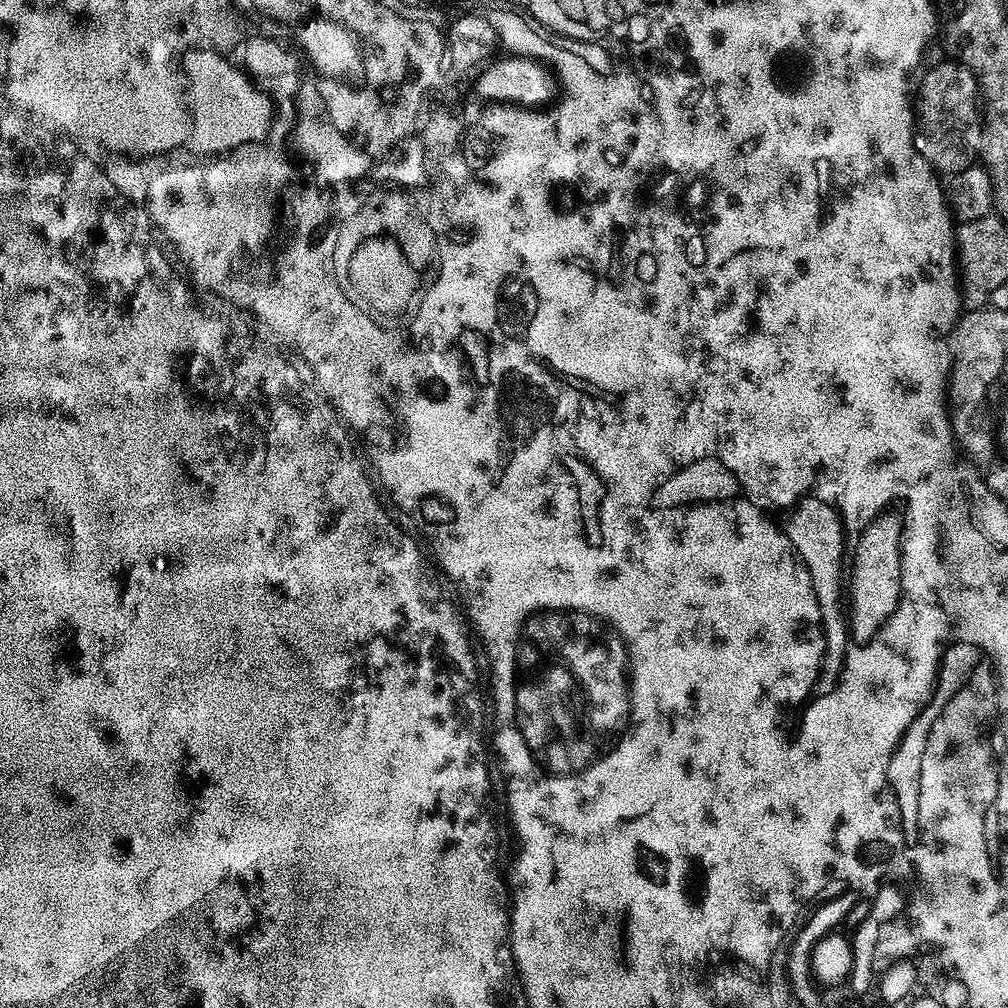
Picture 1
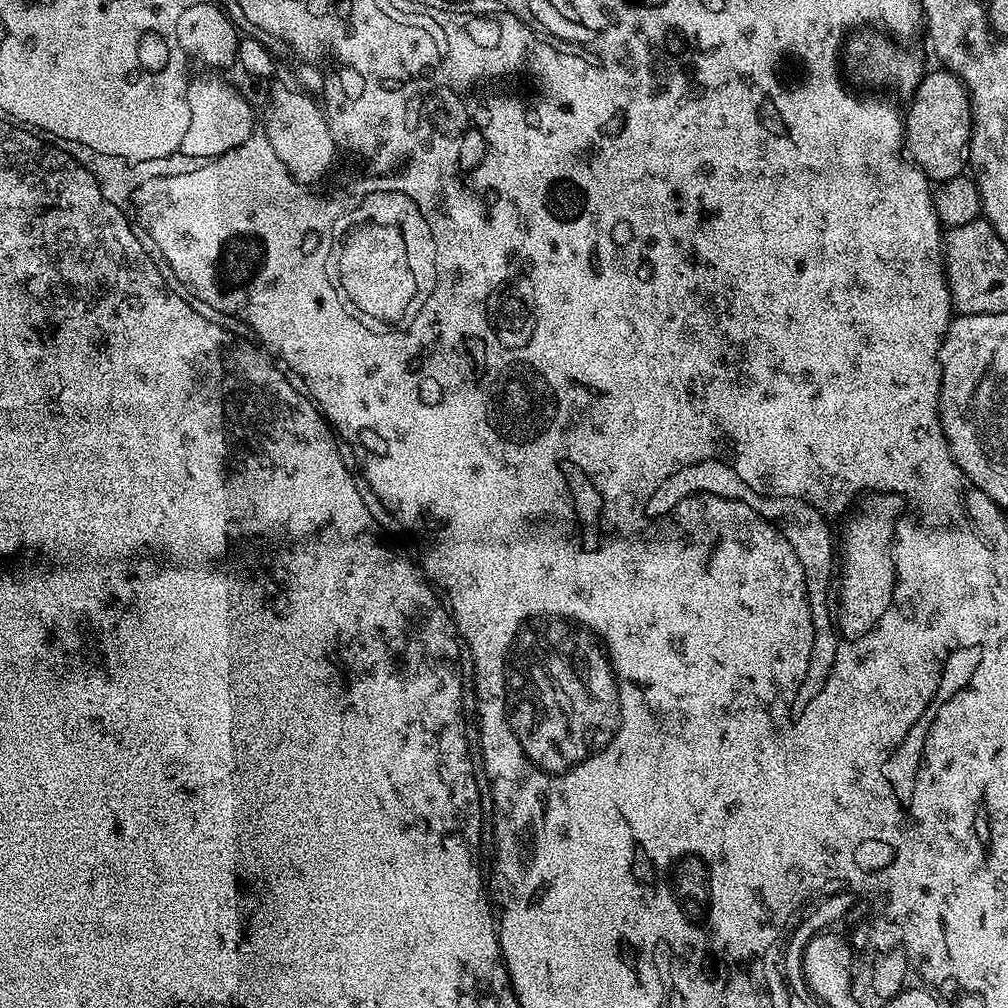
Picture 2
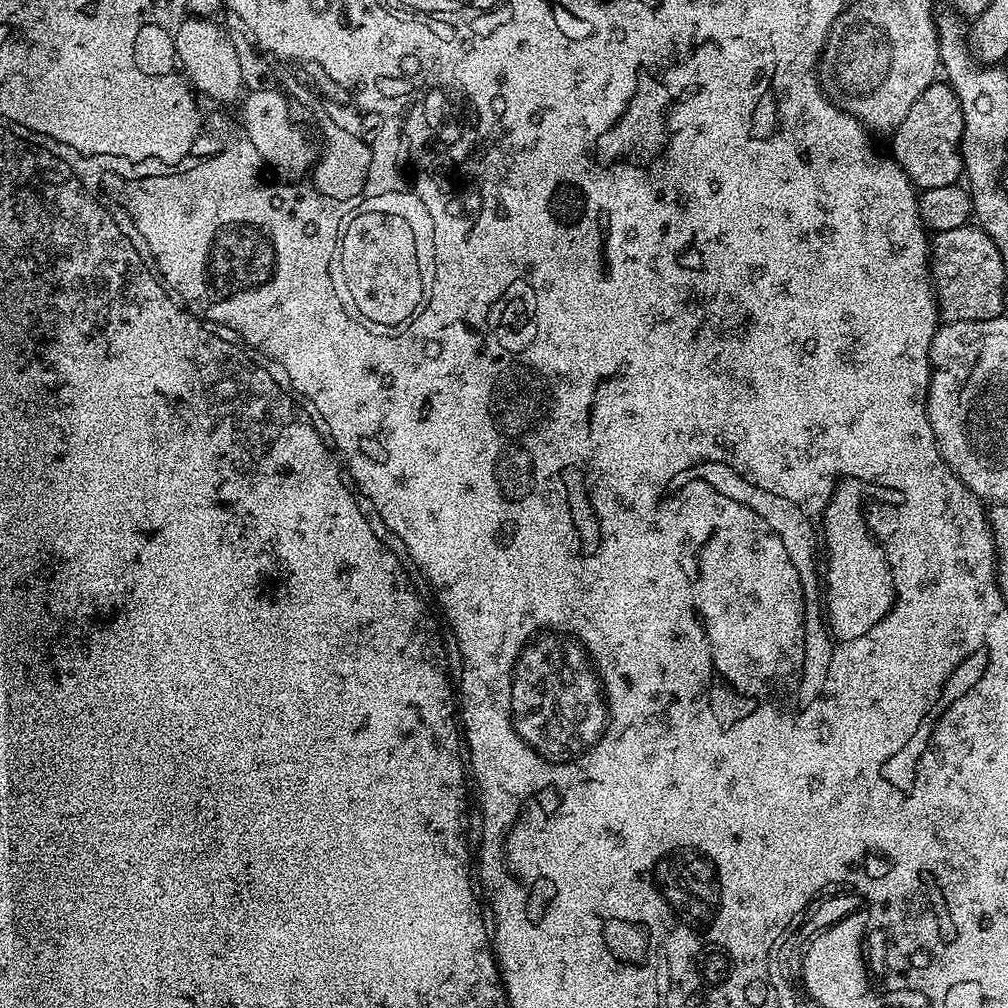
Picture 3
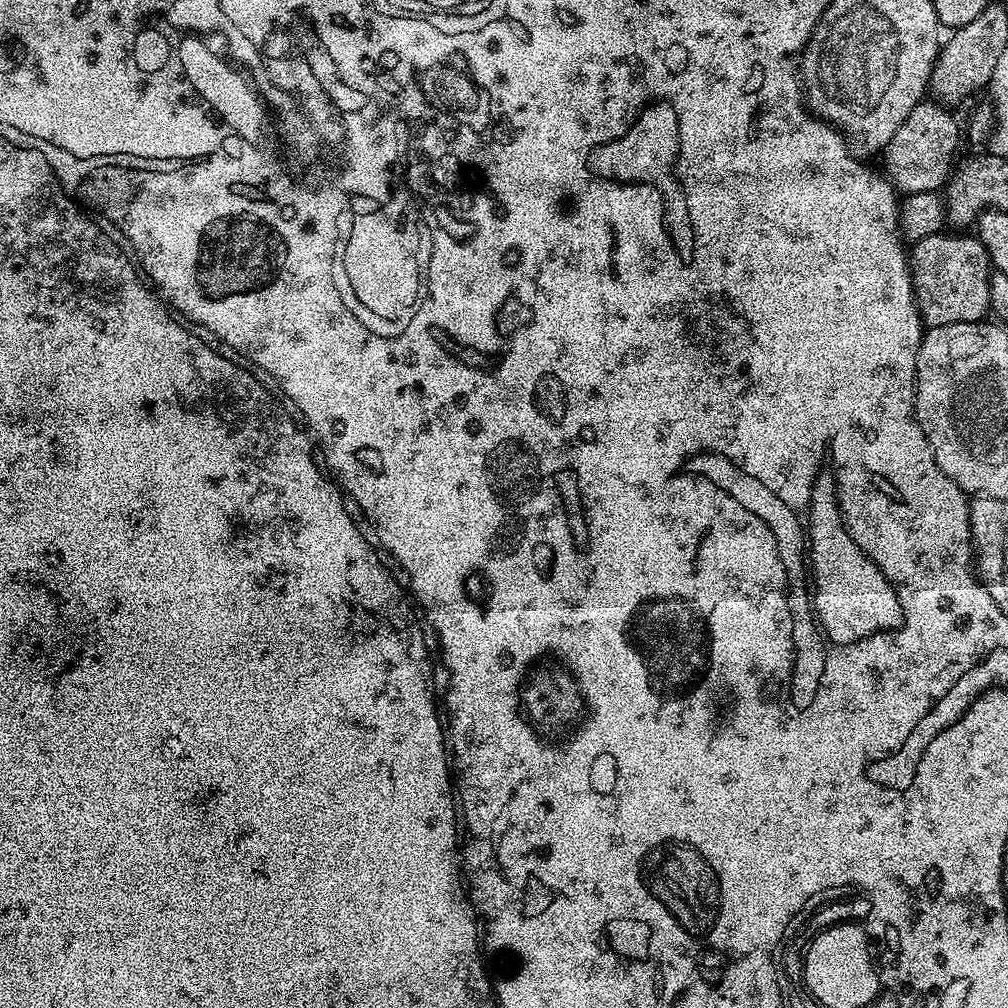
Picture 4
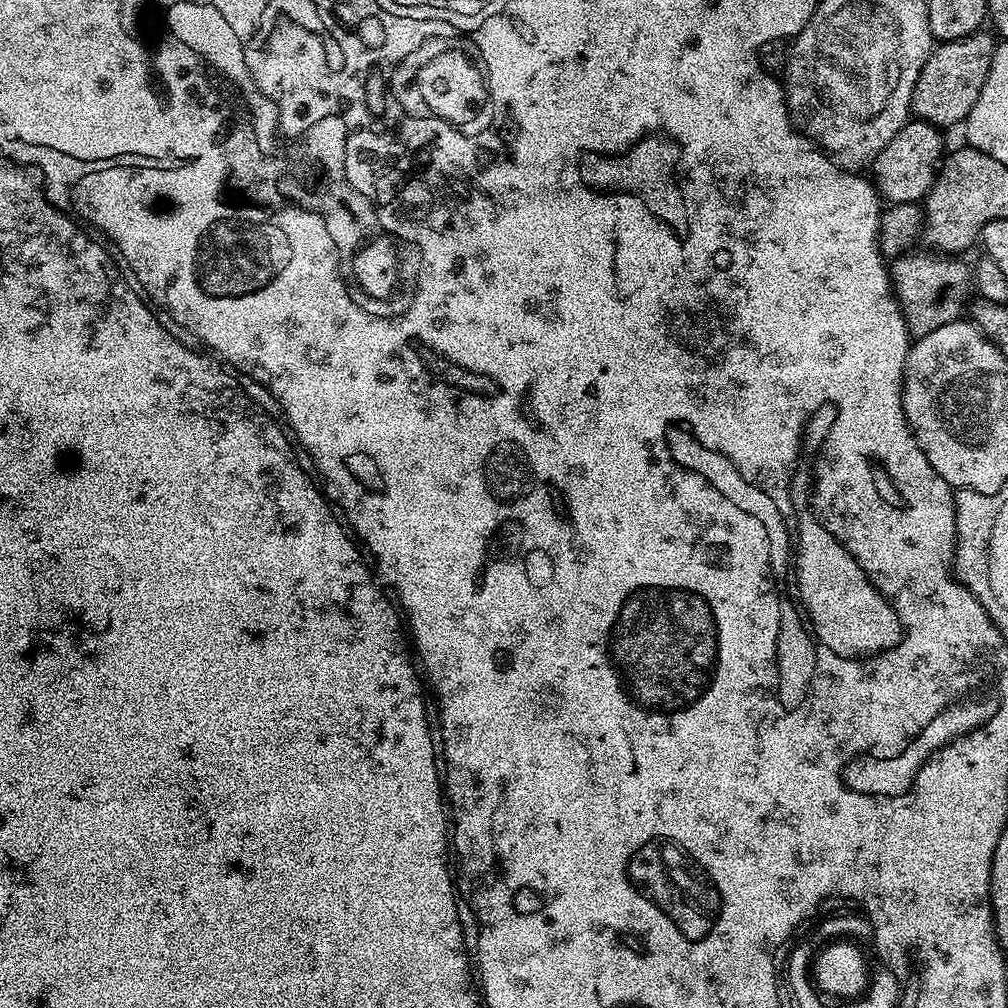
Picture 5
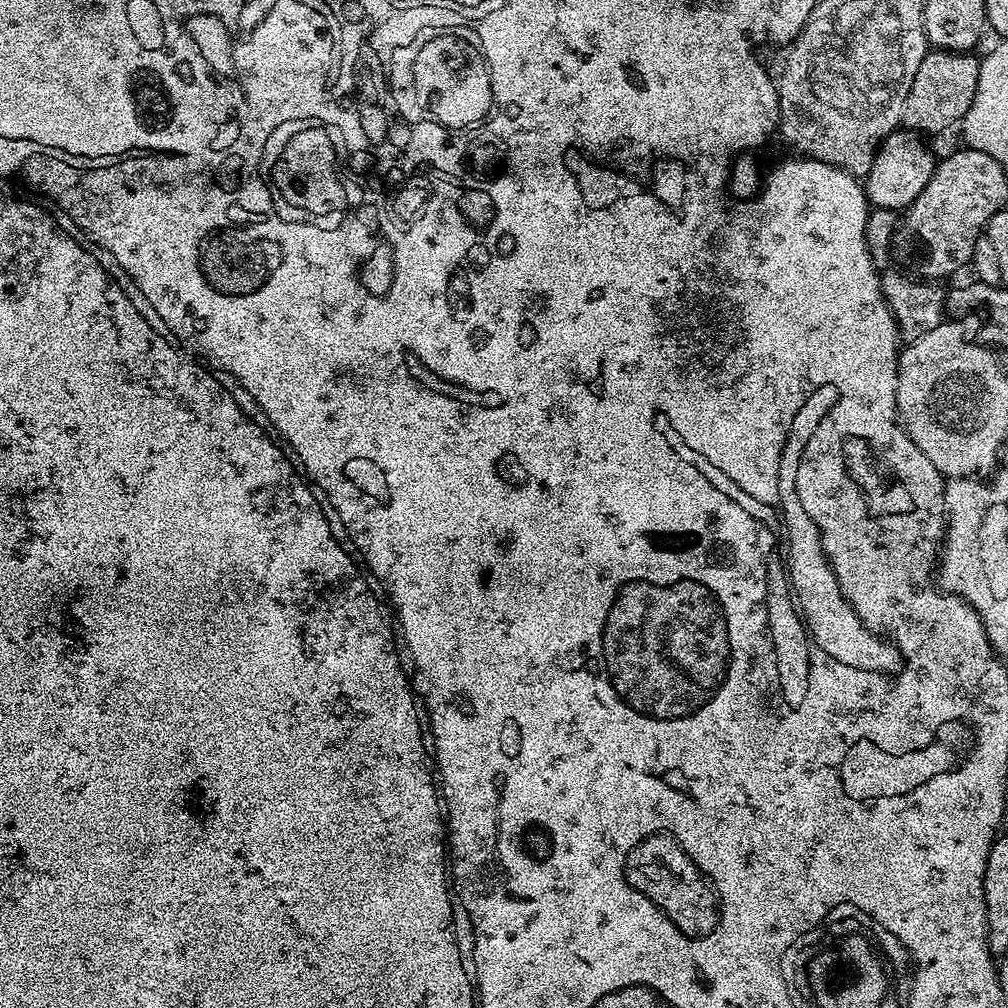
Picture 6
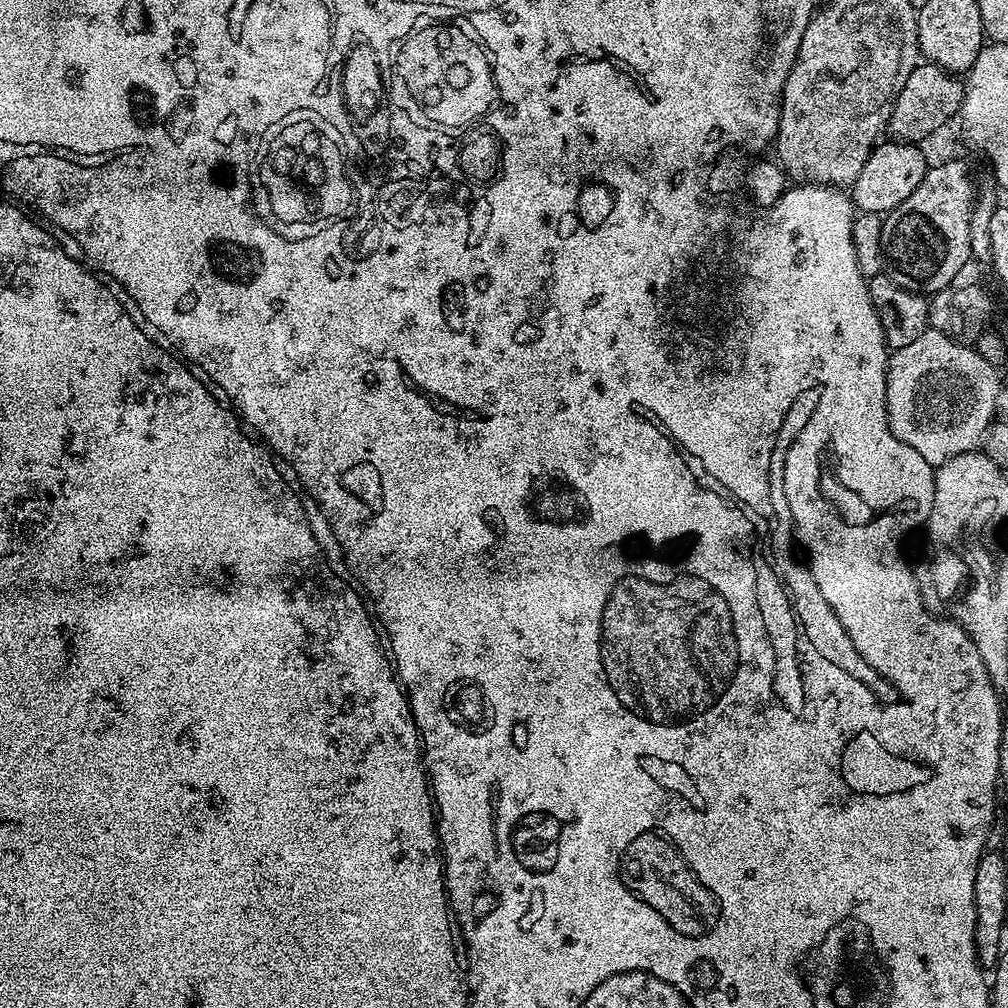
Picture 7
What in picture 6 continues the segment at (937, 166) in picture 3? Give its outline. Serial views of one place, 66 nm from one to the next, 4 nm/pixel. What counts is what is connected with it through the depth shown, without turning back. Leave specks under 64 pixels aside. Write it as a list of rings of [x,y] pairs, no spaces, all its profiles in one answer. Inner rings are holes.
[[[911,130],[894,131],[883,140],[876,150],[870,170],[862,178],[869,205],[903,210],[914,202],[914,198],[918,198],[918,194],[922,194],[922,190],[926,190],[926,182],[930,182],[938,160],[937,157],[932,157],[924,140],[921,133]]]

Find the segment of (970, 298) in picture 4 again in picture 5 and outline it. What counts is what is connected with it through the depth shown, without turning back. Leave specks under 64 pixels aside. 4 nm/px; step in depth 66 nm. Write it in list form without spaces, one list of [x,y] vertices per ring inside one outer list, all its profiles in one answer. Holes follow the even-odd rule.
[[[915,252],[895,257],[891,261],[890,279],[908,327],[908,335],[919,338],[965,315],[974,292],[974,272],[959,255],[936,254],[931,260]]]

